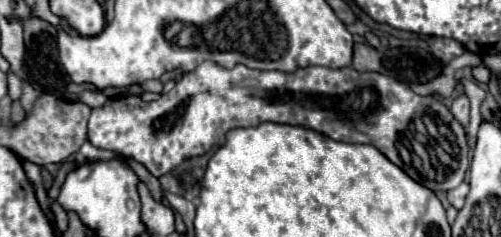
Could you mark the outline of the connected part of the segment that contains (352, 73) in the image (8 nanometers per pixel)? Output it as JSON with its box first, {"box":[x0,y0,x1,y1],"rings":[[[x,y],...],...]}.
{"box":[89,62,469,190],"rings":[[[203,62],[193,72],[183,74],[169,94],[161,94],[155,102],[143,102],[139,96],[111,98],[103,108],[95,108],[89,118],[89,142],[97,148],[113,150],[141,162],[155,178],[169,174],[183,160],[201,156],[213,146],[223,146],[225,136],[233,128],[259,126],[261,122],[293,124],[317,130],[333,140],[373,144],[383,156],[397,164],[415,182],[429,190],[451,190],[459,186],[469,168],[469,144],[463,126],[439,102],[437,96],[419,96],[409,86],[391,76],[377,72],[357,72],[351,66],[333,70],[325,66],[307,66],[291,72],[259,72],[243,64],[227,70],[215,62]]]}

